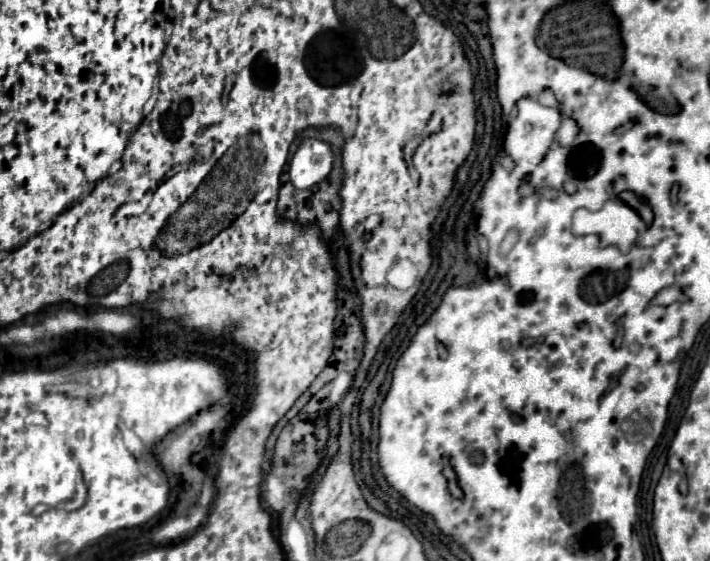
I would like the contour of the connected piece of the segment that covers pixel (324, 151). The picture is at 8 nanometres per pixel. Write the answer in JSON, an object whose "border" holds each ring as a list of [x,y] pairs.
{"border":[[[305,140],[295,152],[289,174],[297,188],[311,188],[333,170],[333,150],[321,140]]]}

